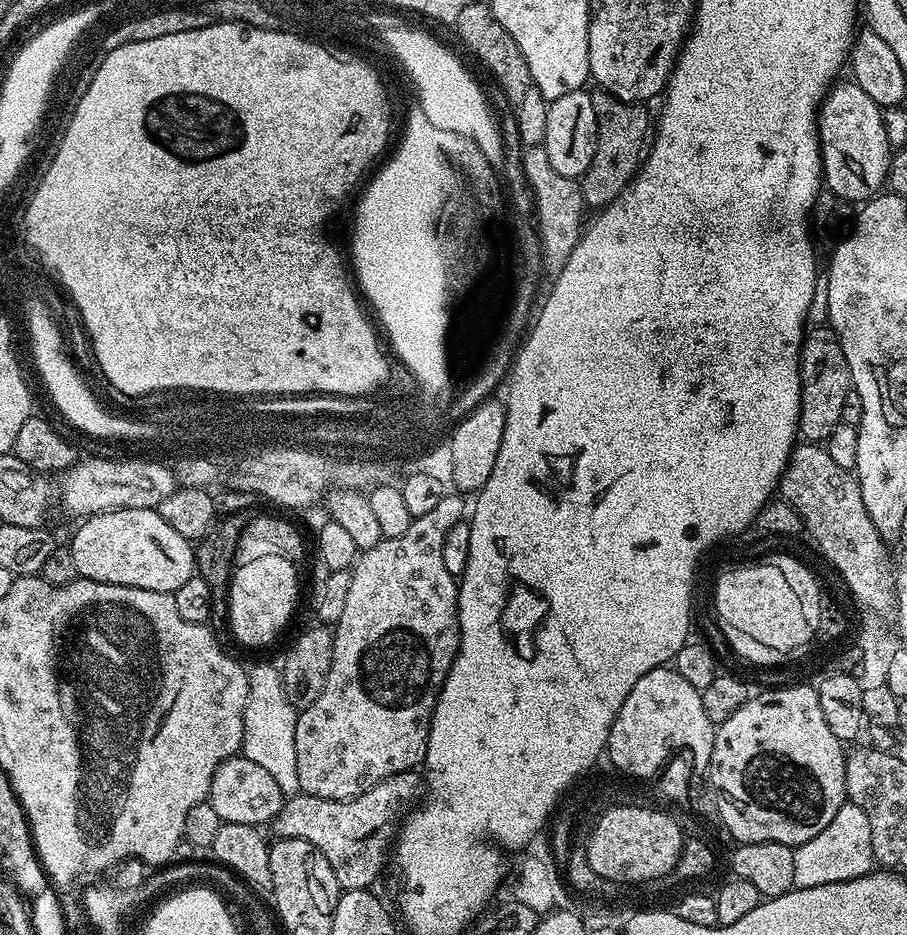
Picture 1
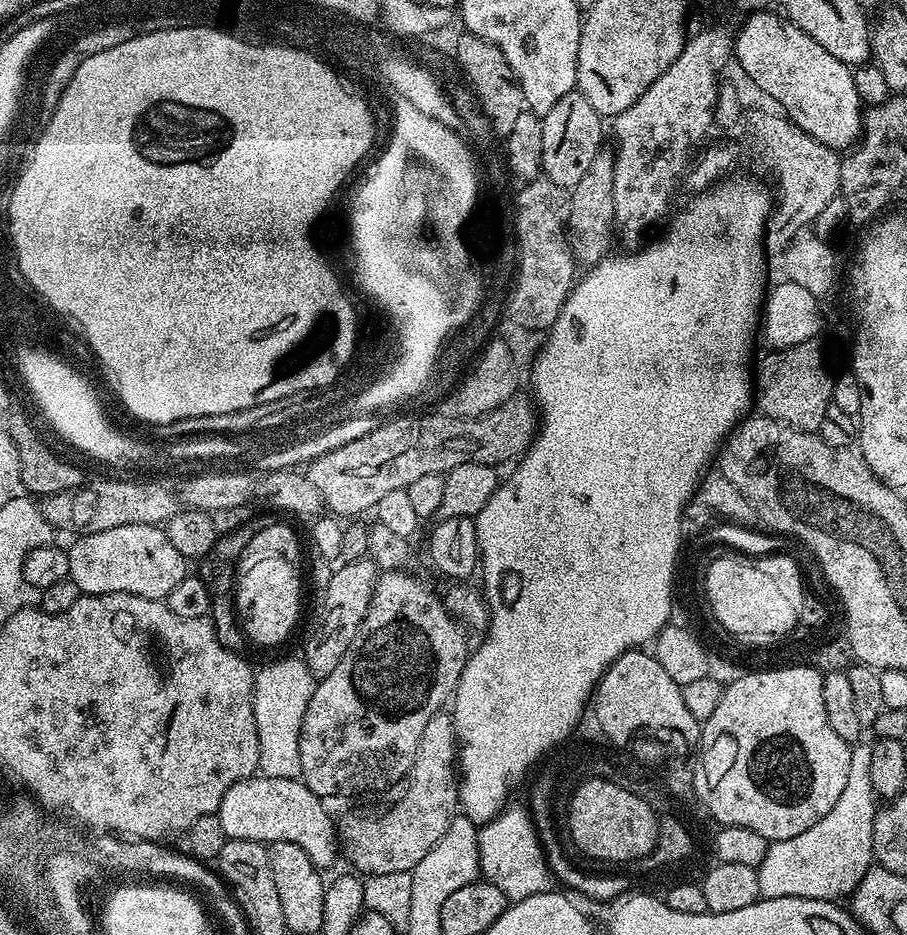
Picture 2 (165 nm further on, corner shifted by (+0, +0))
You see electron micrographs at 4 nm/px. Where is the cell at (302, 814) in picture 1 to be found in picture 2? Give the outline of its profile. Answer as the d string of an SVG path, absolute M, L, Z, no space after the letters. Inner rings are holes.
M441 710L436 713L430 722L426 722L424 741L416 751L416 757L412 763L411 775L407 777L408 793L393 806L389 812L384 812L380 820L376 816L344 816L338 820L338 844L342 849L342 856L353 864L357 873L365 877L378 874L391 874L398 871L411 872L412 868L421 862L434 844L446 833L453 816L458 812L460 789L458 787L458 741L456 738L456 726L452 722L451 715Z

